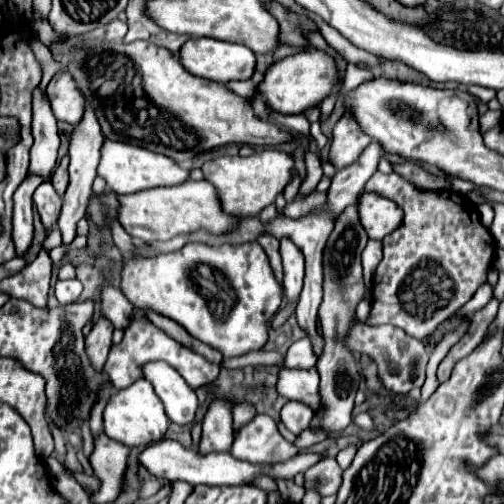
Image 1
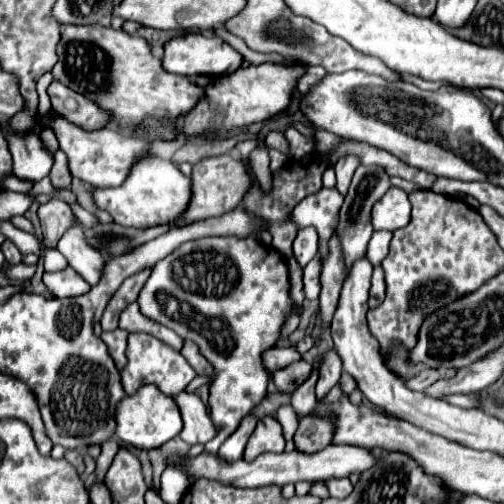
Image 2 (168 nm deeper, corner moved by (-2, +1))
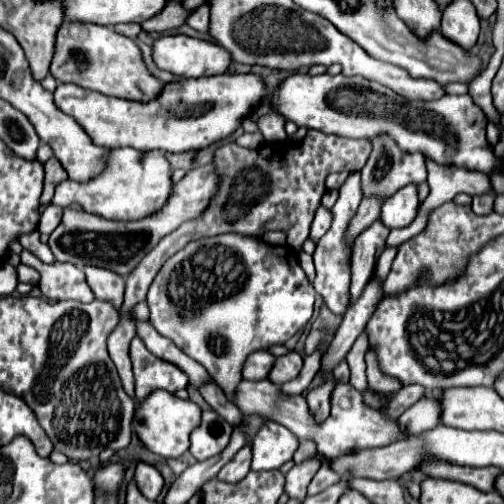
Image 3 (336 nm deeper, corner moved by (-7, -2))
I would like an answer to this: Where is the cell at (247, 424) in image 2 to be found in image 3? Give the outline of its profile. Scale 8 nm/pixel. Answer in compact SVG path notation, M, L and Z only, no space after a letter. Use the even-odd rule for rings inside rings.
M242 447L232 457L232 461L222 467L222 471L218 473L216 479L226 481L226 483L238 483L238 481L242 481L248 475L248 471L250 471L250 459L252 459L252 449L250 447Z

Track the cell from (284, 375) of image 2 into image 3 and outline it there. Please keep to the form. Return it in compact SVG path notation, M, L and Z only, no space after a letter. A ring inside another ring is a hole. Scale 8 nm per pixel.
M290 351L288 355L276 357L276 361L272 365L272 371L268 373L268 379L276 385L288 383L300 373L300 367L302 367L302 357L296 351Z

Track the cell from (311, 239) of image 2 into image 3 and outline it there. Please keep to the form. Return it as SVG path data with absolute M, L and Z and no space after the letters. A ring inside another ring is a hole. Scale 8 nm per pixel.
M320 207L320 209L316 211L316 217L314 217L314 223L312 223L310 237L312 237L314 241L318 241L318 239L330 229L330 225L332 225L332 213L330 213L330 209Z

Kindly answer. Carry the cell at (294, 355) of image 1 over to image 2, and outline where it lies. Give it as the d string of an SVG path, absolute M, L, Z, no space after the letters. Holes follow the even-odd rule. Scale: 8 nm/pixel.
M289 346L289 348L269 348L265 354L263 354L263 364L269 372L275 372L279 368L285 368L289 364L295 364L303 360L303 356L297 352L295 346Z

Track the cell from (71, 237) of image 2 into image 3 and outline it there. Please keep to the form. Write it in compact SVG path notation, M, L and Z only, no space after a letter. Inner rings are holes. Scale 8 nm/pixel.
M84 267L88 285L96 299L108 301L114 305L116 311L120 311L124 301L124 279L112 271L104 271L100 267Z

